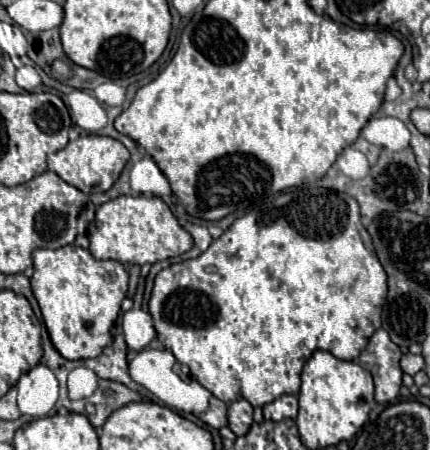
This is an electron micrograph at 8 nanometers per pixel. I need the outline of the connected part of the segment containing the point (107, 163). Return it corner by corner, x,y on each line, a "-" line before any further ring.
81,135
75,141
69,141
65,149
47,155
49,171
55,171
65,183
77,187
87,195
109,191
127,161
129,161
129,151
121,141
99,135

